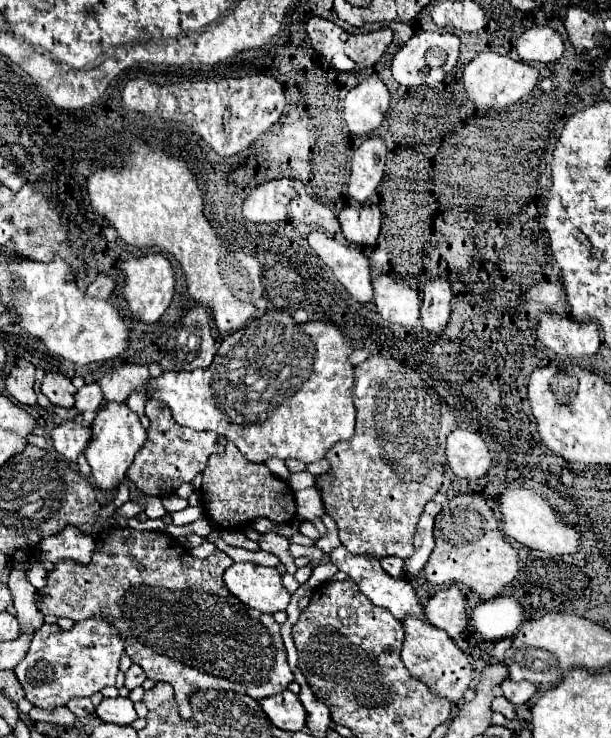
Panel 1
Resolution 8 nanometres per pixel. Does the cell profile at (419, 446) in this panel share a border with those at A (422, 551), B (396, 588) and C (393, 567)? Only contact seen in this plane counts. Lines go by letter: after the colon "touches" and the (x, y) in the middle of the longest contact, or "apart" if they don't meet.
A: touches (414, 534)
B: touches (359, 554)
C: touches (393, 555)

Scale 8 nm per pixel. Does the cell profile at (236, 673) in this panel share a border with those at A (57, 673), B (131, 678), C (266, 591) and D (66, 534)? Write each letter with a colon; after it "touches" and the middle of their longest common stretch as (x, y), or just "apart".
A: touches (111, 622)
B: touches (142, 668)
C: touches (237, 597)
D: touches (77, 561)

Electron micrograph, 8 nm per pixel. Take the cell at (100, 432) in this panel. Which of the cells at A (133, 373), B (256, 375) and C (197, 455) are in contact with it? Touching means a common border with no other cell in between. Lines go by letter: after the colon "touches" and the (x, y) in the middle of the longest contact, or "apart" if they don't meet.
A: touches (115, 401)
B: apart
C: touches (137, 453)

